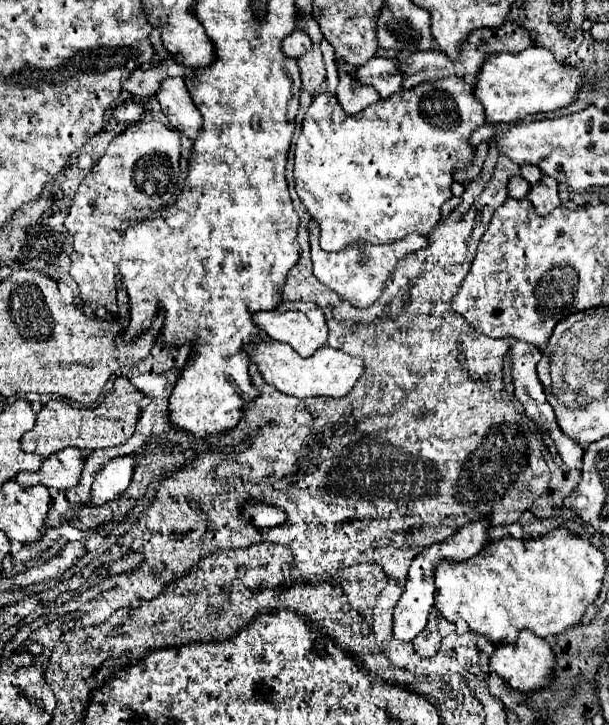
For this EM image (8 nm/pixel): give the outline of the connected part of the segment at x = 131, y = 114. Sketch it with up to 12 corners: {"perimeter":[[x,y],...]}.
{"perimeter":[[127,101],[113,109],[117,123],[137,123],[145,117],[145,103]]}

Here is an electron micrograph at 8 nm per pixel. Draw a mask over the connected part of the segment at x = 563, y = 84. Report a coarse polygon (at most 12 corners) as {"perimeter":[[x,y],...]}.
{"perimeter":[[545,47],[483,63],[487,123],[569,107],[579,69]]}

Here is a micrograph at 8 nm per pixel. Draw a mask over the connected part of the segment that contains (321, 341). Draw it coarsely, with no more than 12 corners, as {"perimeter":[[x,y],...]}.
{"perimeter":[[283,301],[253,315],[273,341],[311,357],[327,343],[323,311]]}

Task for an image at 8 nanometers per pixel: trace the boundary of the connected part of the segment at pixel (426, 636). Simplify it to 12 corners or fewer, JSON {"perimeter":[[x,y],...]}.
{"perimeter":[[431,613],[427,627],[413,639],[421,657],[439,651],[441,635],[437,615]]}

